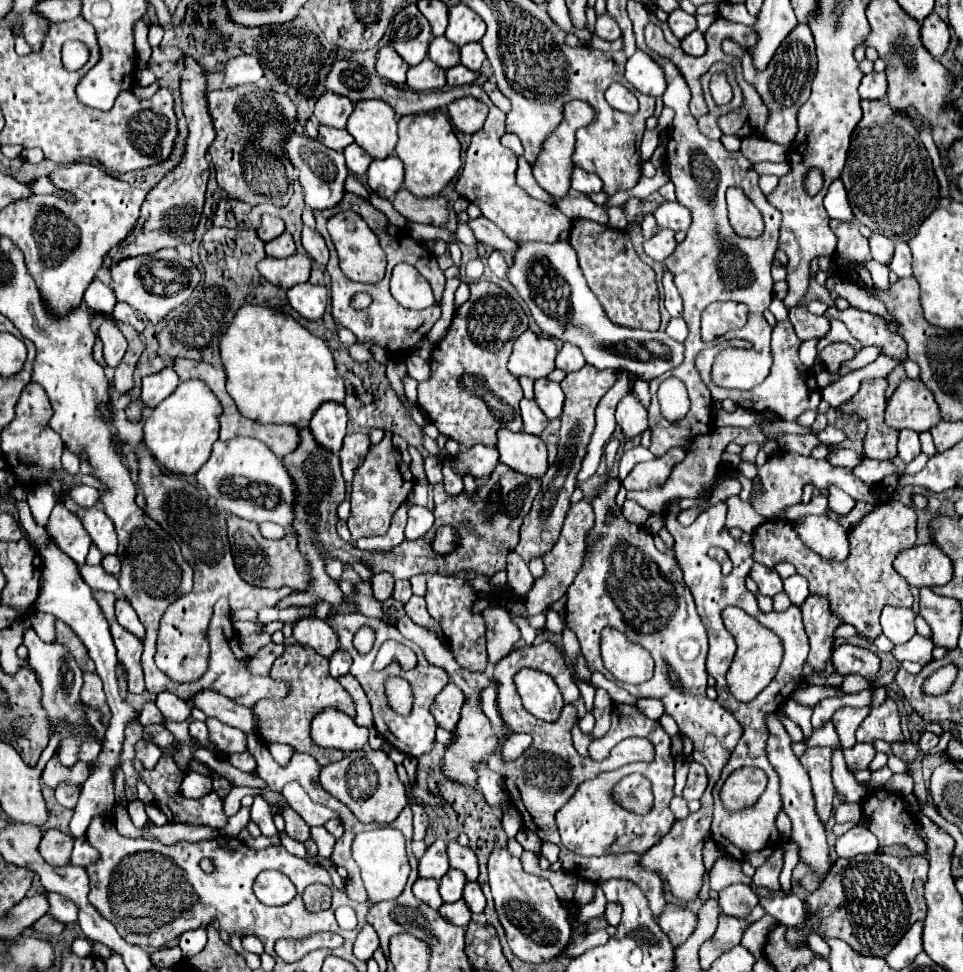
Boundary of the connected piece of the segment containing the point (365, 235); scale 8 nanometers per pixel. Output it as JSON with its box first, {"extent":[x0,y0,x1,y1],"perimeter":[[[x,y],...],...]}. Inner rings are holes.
{"extent":[328,212,386,284],"perimeter":[[[338,212],[328,220],[328,234],[340,258],[340,268],[350,280],[362,284],[378,284],[384,278],[386,254],[380,246],[378,236],[368,228],[362,216],[358,216],[356,212]]]}

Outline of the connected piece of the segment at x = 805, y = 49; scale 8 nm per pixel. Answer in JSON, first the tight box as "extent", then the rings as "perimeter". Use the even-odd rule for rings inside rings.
{"extent":[722,24,816,148],"perimeter":[[[798,24],[790,34],[794,34],[794,40],[788,40],[788,42],[780,44],[780,48],[776,50],[774,58],[770,60],[770,64],[766,66],[764,72],[756,72],[752,68],[751,56],[738,42],[734,42],[730,38],[726,38],[722,42],[722,50],[728,56],[740,60],[745,80],[748,80],[756,88],[756,92],[760,94],[762,102],[768,108],[764,138],[772,140],[776,144],[782,144],[786,148],[790,148],[790,144],[796,136],[796,112],[808,100],[810,84],[812,84],[812,78],[816,74],[816,52],[814,52],[814,38],[812,38],[810,28],[806,24]]]}

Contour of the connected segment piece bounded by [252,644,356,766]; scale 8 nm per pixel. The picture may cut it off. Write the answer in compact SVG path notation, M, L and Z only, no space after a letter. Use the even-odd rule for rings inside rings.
M300 644L286 646L280 660L274 662L270 678L280 680L280 682L288 682L290 692L282 700L264 698L264 700L258 700L252 706L252 712L256 716L256 734L258 734L258 738L264 744L286 742L286 744L294 746L296 752L310 754L320 766L330 764L332 758L326 758L326 748L320 748L318 744L314 744L312 736L310 736L310 724L312 724L314 716L324 708L340 708L352 718L356 716L356 708L354 708L354 702L352 702L350 694L338 684L338 680L334 680L330 676L328 658L324 658L324 656L312 652L312 648L304 648Z

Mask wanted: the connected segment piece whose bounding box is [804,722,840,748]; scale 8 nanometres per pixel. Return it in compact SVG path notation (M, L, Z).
M826 722L822 730L814 730L812 736L810 736L808 740L804 740L804 744L806 744L808 748L812 748L812 746L840 748L840 744L838 744L838 736L836 736L836 730L834 730L834 726L832 726L830 722Z

